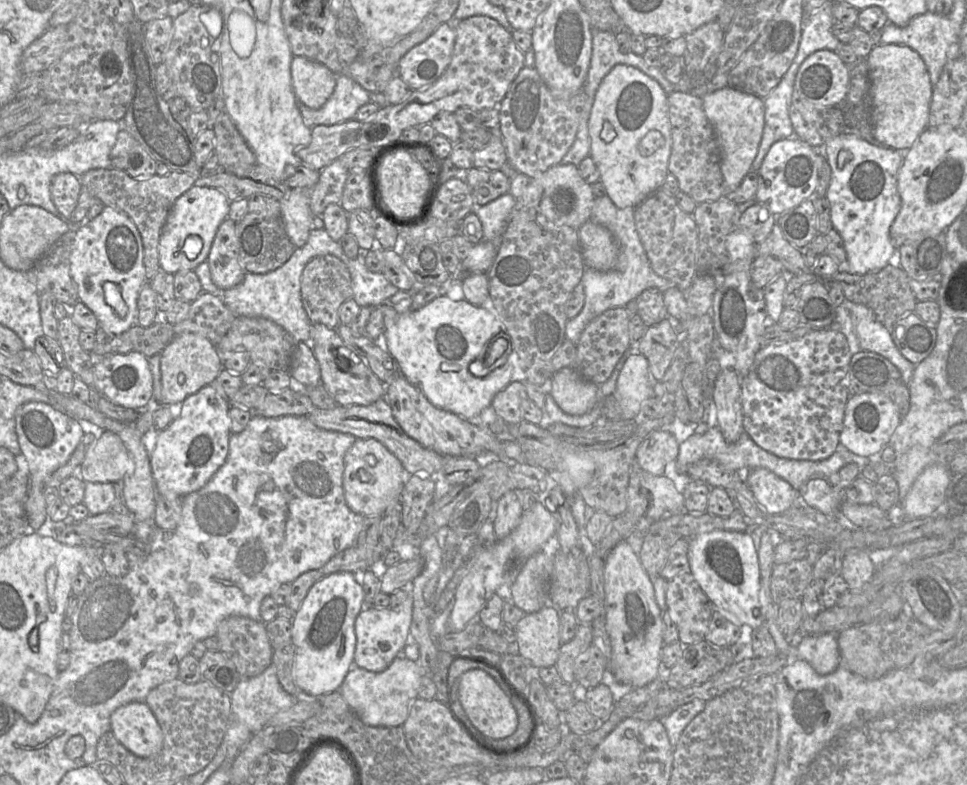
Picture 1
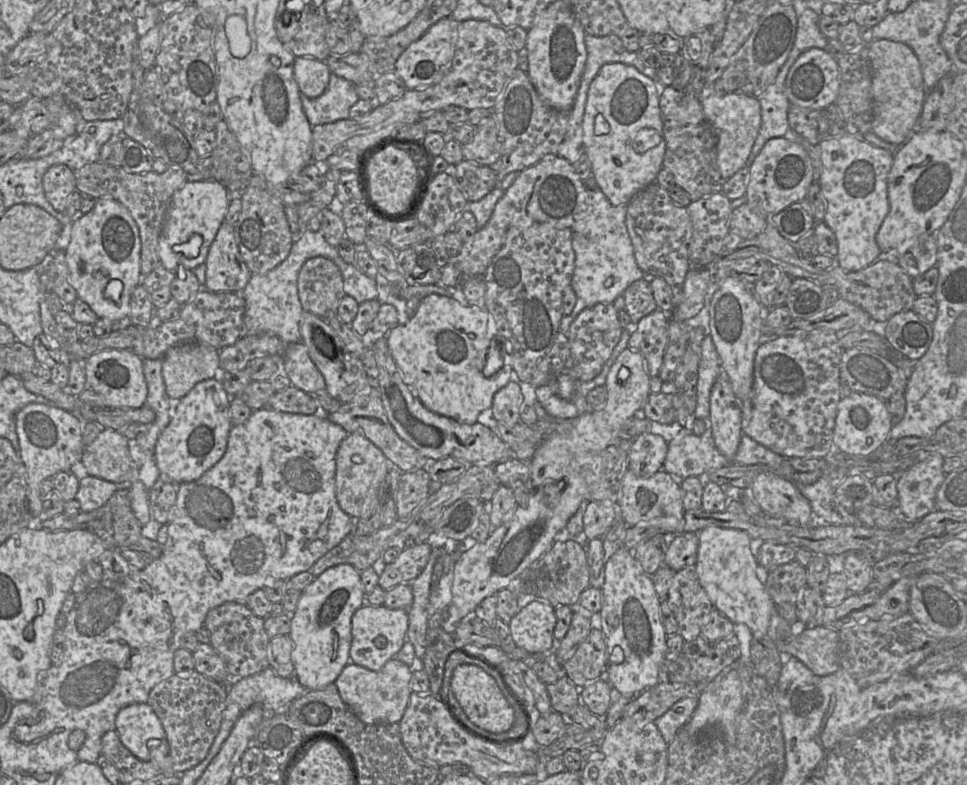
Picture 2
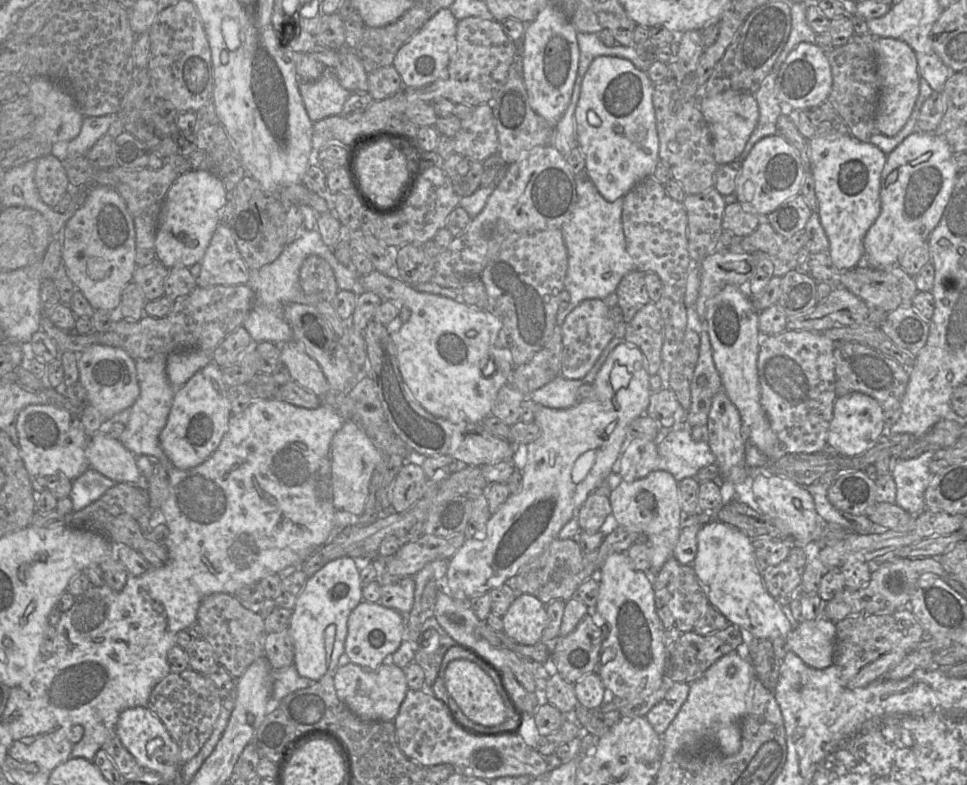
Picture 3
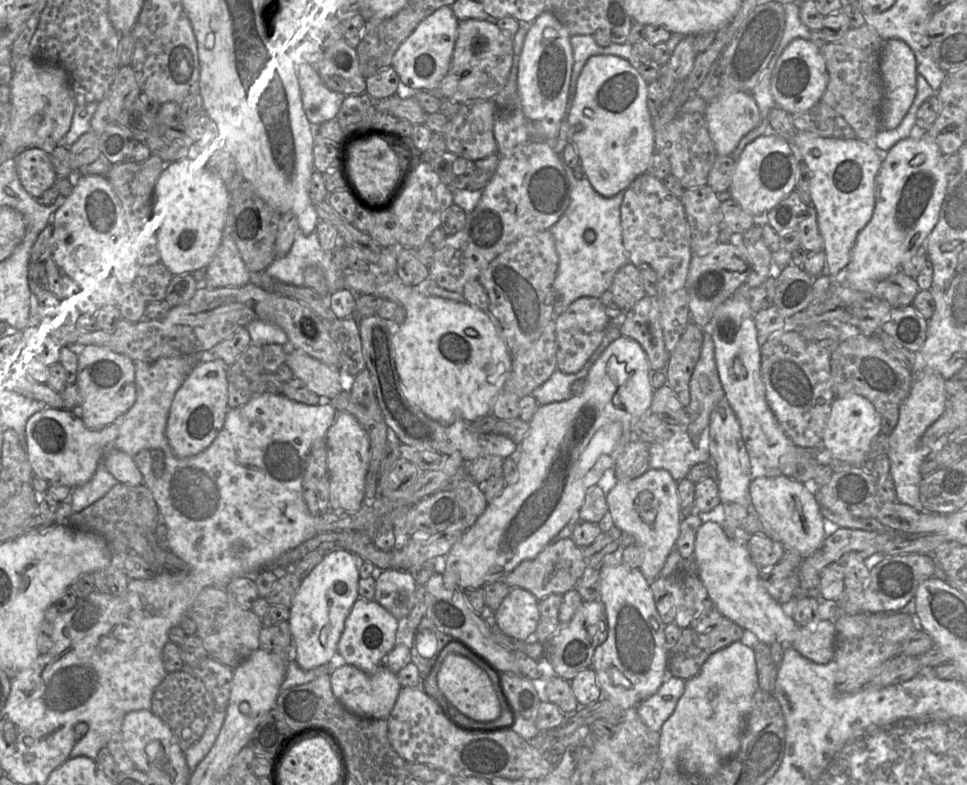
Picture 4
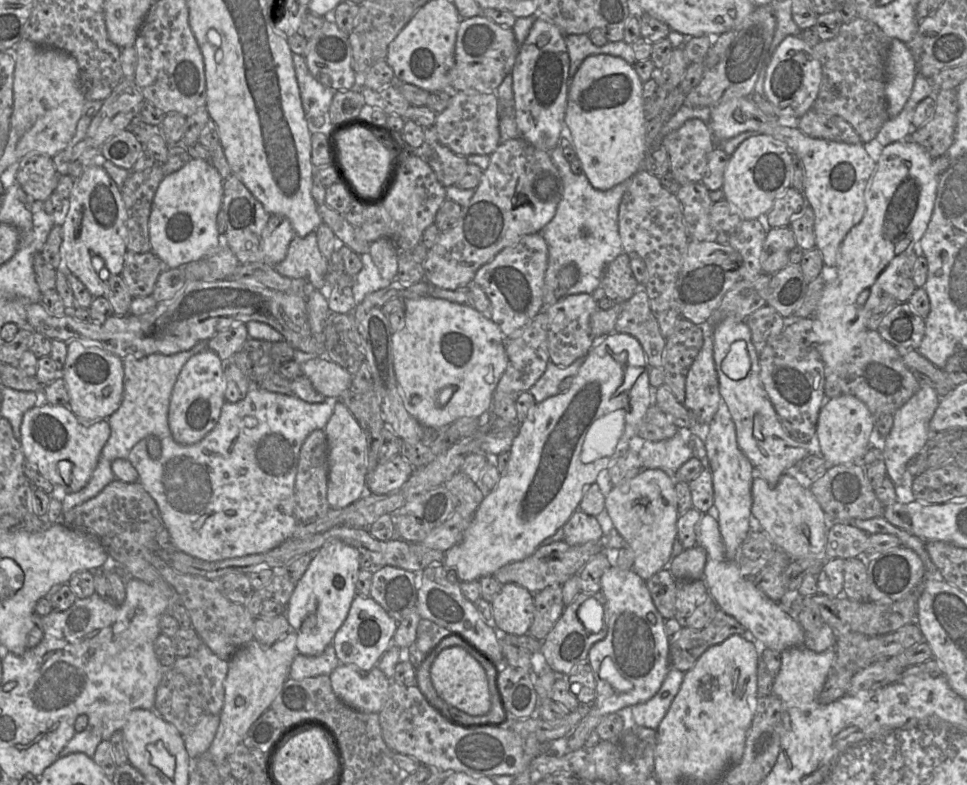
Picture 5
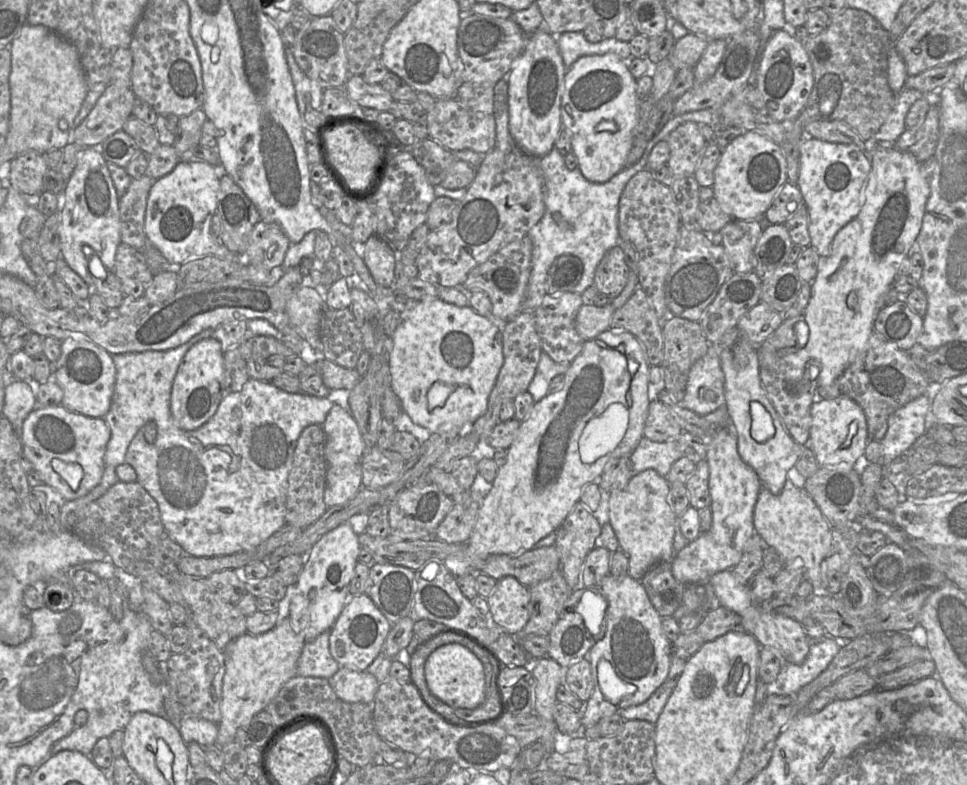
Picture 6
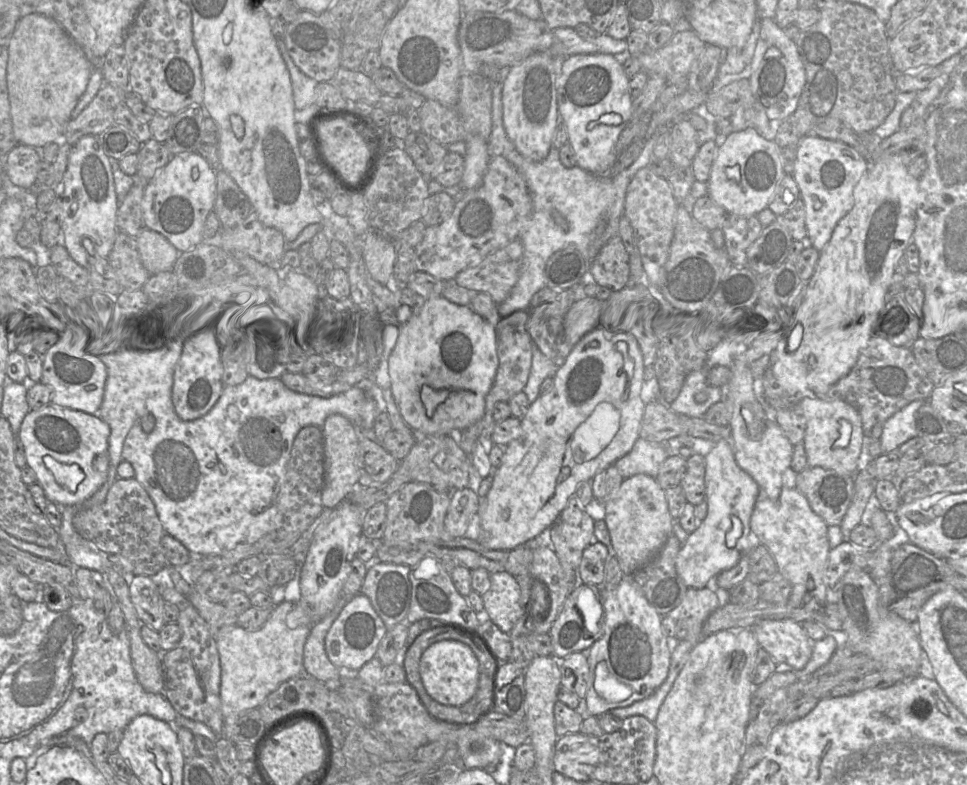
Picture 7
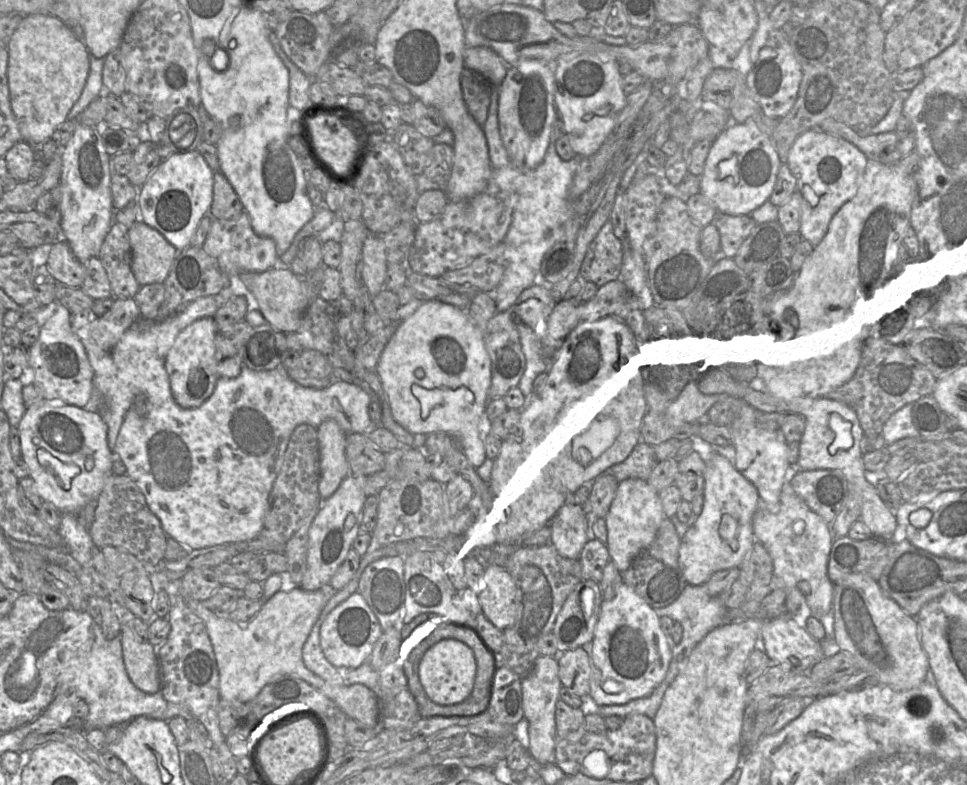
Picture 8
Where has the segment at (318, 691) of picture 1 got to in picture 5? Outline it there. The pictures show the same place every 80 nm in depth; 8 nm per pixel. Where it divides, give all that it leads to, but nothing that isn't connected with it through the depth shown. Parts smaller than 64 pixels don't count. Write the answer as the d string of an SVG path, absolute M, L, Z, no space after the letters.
M340 540L330 541L315 553L308 569L297 583L285 612L291 630L297 634L298 653L307 656L320 655L332 644L357 595L359 562L359 550Z

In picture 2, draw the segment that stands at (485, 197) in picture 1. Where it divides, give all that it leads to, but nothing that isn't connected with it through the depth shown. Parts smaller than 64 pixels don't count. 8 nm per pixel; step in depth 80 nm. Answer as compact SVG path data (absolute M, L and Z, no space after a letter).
M466 160L457 165L448 165L445 173L458 183L468 202L476 202L497 186L497 175L489 166Z

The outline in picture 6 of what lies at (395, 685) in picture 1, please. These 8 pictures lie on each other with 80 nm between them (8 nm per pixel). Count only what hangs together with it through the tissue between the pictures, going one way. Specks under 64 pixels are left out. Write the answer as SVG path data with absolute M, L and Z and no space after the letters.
M341 666L328 679L336 695L345 702L372 704L379 686L368 671Z

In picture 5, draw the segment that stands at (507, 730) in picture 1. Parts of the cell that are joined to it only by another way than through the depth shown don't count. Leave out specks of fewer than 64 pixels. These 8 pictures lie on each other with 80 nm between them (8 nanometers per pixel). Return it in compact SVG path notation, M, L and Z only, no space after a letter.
M451 646L440 651L431 665L430 677L437 695L447 705L472 716L482 716L489 712L491 699L485 670L464 648Z

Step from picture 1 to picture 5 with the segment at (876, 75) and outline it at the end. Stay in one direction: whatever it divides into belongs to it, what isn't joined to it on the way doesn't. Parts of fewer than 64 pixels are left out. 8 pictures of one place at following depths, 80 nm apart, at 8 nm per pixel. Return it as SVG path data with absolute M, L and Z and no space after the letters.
M891 39L886 62L888 118L895 118L907 103L918 73L915 59L906 44Z

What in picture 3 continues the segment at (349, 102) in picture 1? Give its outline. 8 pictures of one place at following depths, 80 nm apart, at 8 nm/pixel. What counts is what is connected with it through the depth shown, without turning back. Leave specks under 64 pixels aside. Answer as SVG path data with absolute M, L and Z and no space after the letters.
M324 68L321 77L312 82L300 81L300 94L312 123L340 115L350 92L344 89L333 68Z

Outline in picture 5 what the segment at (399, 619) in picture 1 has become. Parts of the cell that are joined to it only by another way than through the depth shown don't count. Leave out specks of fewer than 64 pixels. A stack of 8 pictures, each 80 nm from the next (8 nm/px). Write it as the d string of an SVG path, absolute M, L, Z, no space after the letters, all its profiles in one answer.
M356 595L347 618L332 641L340 663L351 665L364 671L376 667L384 652L393 645L397 625L398 622L370 596Z

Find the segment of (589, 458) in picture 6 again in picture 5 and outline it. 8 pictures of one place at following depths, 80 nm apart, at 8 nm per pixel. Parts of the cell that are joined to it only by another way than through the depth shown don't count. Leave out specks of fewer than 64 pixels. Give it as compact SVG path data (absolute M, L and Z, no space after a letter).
M615 410L597 419L588 429L582 446L581 460L593 462L603 456L612 456L623 434L625 412Z

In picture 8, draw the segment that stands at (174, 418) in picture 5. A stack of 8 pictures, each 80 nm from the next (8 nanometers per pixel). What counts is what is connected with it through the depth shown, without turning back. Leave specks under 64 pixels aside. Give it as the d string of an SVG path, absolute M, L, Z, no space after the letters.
M214 318L196 320L178 334L166 358L170 388L176 403L184 409L200 407L214 392L219 378L215 339L218 329Z

